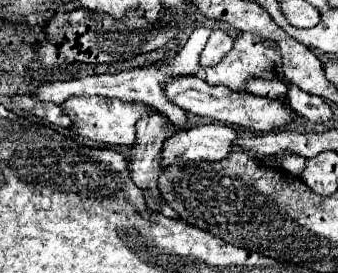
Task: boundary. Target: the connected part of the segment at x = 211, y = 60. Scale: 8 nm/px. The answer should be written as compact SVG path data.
M213 29L203 53L201 53L201 65L203 67L213 67L219 63L219 59L223 59L229 51L233 49L233 39L227 35L227 31L223 29Z

